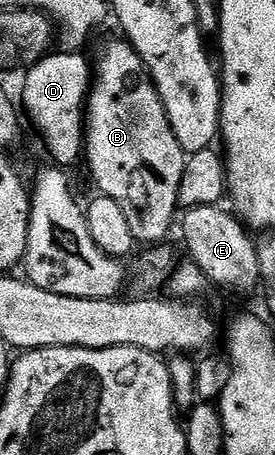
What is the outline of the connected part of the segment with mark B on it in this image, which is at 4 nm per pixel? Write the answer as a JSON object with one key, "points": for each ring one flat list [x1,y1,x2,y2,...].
{"points":[[118,37,114,43,107,44,97,63,95,59,95,78,88,91,83,122,83,155,86,160,89,158,89,167,93,170,94,181,97,182,96,190,119,201,123,213,127,213,127,225,131,225,131,233,138,244,160,244,164,240,161,238,175,227,175,216,179,211,179,185,187,156,179,141,175,141,175,133,167,121,163,101,155,89,147,65,139,57,137,50,124,38]]}

